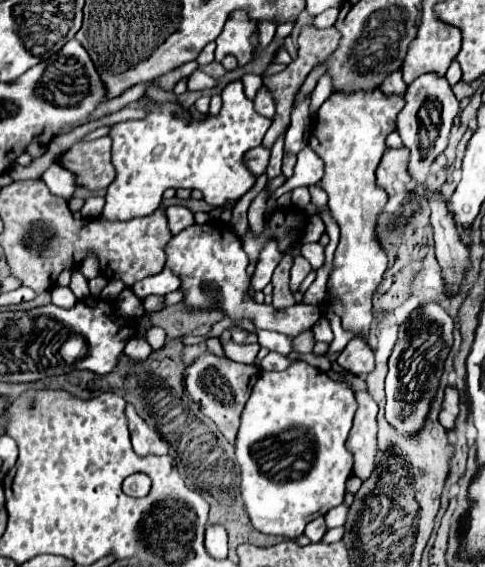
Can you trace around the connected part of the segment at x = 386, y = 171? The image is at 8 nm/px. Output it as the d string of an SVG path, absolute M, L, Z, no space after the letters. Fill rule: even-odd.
M388 149L376 169L376 181L378 187L382 187L388 197L392 197L396 191L396 183L408 183L410 175L406 171L406 163L408 163L408 151L402 149Z

